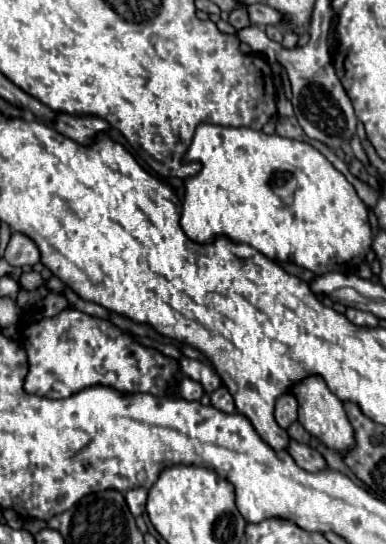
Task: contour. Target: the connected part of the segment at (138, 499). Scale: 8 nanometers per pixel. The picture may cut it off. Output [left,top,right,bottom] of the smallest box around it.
[125,488,147,516]

